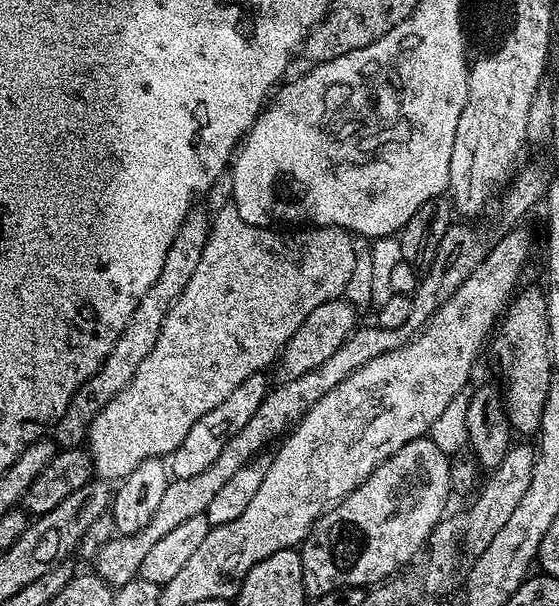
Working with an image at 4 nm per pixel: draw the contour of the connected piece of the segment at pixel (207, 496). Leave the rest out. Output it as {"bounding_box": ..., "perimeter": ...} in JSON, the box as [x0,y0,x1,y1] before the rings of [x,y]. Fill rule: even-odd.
{"bounding_box":[95,225,487,588],"perimeter":[[[446,225],[443,236],[437,245],[435,260],[431,260],[431,268],[420,275],[417,289],[413,291],[411,297],[413,307],[411,316],[407,316],[407,324],[399,328],[383,328],[376,324],[364,326],[358,325],[356,330],[349,335],[345,343],[337,348],[335,352],[328,356],[323,364],[319,364],[313,371],[304,372],[301,376],[289,381],[282,381],[279,385],[274,385],[266,394],[263,404],[255,408],[255,416],[223,444],[223,452],[209,465],[205,471],[198,472],[195,476],[186,478],[173,478],[170,481],[167,492],[163,492],[163,500],[159,503],[159,509],[155,511],[155,516],[147,528],[143,528],[134,534],[123,534],[114,536],[110,542],[101,546],[95,559],[95,573],[110,586],[116,588],[127,584],[132,578],[138,577],[141,573],[143,559],[147,557],[147,552],[151,552],[151,547],[158,540],[163,540],[167,532],[174,528],[179,528],[179,524],[191,520],[191,516],[204,514],[207,504],[211,504],[211,499],[239,472],[243,464],[247,464],[252,458],[257,457],[266,448],[272,447],[282,436],[288,435],[289,431],[301,421],[301,418],[312,406],[319,401],[331,388],[335,388],[342,382],[348,374],[353,374],[363,364],[375,360],[375,356],[383,356],[395,348],[405,345],[414,333],[420,331],[421,327],[432,318],[433,313],[438,310],[451,295],[460,288],[463,280],[475,272],[475,268],[485,258],[487,253],[487,242],[485,238],[473,226],[453,226]]]}

